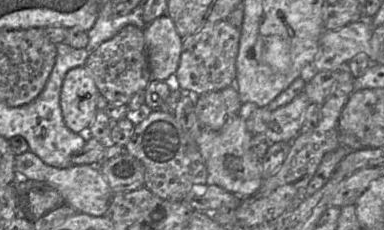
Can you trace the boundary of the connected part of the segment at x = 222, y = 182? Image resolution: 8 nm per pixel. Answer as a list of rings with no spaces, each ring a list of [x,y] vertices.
[[[239,114],[219,131],[201,129],[196,139],[196,145],[205,163],[207,184],[219,186],[227,192],[240,196],[241,198],[253,196],[259,191],[263,183],[262,163],[251,149],[252,136],[247,129],[246,120]]]

